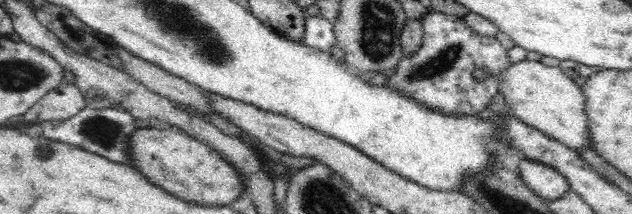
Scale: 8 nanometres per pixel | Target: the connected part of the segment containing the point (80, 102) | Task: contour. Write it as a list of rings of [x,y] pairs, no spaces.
[[[61,83],[37,101],[23,117],[29,123],[59,121],[77,115],[85,106],[83,92],[76,84]]]

